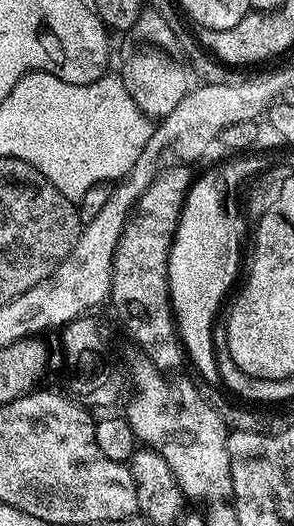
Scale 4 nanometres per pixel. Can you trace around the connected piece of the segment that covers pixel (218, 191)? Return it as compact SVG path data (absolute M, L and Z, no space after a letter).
M253 154L233 159L237 160L217 164L190 183L185 209L181 211L181 221L177 223L177 237L173 239L173 248L169 251L169 295L185 355L203 379L214 381L218 379L218 374L213 349L213 321L218 315L217 307L225 291L232 286L237 267L241 264L242 213L238 201L236 204L229 193L229 184L248 181L259 172Z

